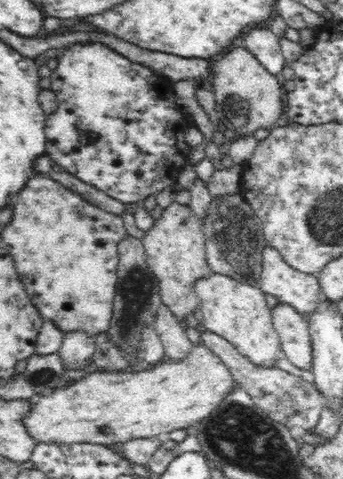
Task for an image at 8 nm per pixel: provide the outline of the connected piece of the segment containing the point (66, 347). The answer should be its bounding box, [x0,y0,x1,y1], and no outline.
[57,330,94,370]

